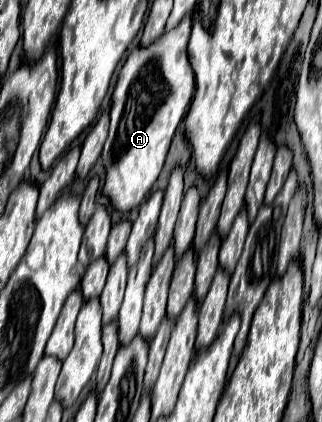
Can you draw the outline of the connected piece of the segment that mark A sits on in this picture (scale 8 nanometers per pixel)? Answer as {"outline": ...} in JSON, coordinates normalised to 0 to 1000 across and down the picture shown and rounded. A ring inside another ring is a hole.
{"outline":[[[575,38],[550,66],[531,76],[512,76],[494,95],[481,95],[457,114],[419,114],[363,185],[363,204],[351,213],[351,246],[345,246],[345,303],[339,322],[314,365],[320,393],[326,393],[326,436],[320,436],[320,464],[332,464],[351,488],[370,502],[407,502],[425,493],[450,464],[463,460],[469,441],[500,412],[500,398],[512,389],[512,370],[531,341],[531,327],[581,265],[581,251],[593,242],[599,213],[606,213],[606,175],[581,137],[581,100],[593,76],[593,38]]]}

